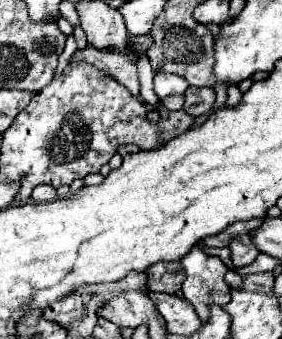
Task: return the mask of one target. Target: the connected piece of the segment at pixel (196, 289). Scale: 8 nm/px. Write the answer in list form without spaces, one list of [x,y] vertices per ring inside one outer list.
[[[195,245],[193,251],[181,259],[181,269],[185,273],[181,291],[201,321],[207,321],[211,305],[229,303],[231,289],[223,281],[227,267],[219,257],[211,257]]]

